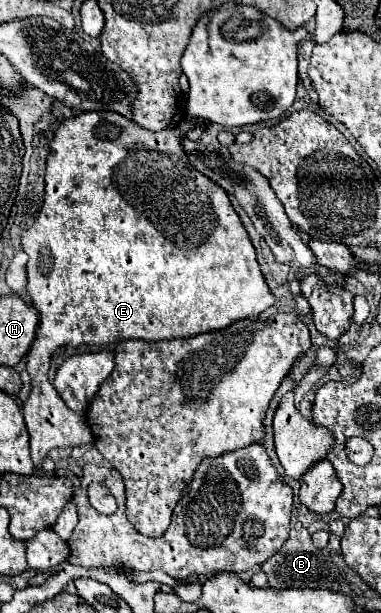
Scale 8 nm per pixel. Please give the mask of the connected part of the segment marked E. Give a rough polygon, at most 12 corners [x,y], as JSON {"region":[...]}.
{"region":[[63,121],[23,233],[61,345],[219,331],[273,295],[193,127]]}

